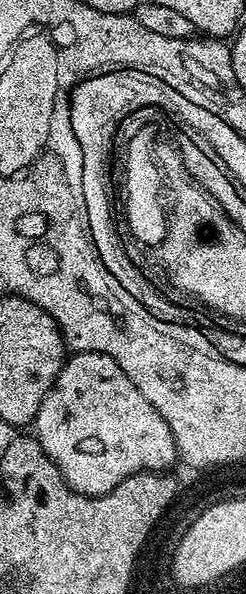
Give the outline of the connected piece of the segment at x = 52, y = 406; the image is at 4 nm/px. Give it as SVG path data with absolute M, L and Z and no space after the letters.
M78 351L66 358L57 380L53 382L53 388L39 405L36 427L35 437L41 443L41 448L57 466L65 482L81 495L108 495L115 485L129 478L131 473L165 473L179 459L175 437L167 421L159 417L155 405L151 405L151 401L139 393L131 377L119 369L117 362L103 353Z

